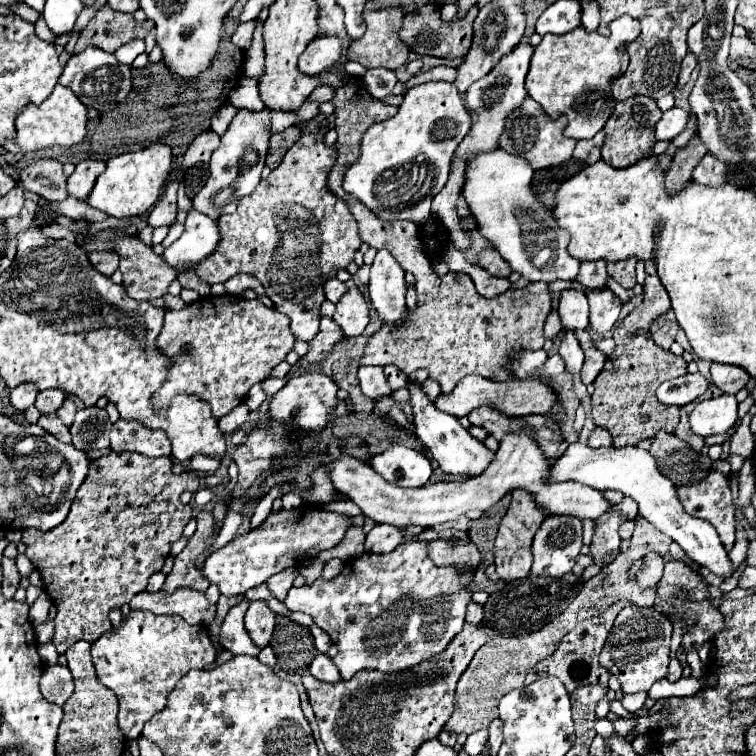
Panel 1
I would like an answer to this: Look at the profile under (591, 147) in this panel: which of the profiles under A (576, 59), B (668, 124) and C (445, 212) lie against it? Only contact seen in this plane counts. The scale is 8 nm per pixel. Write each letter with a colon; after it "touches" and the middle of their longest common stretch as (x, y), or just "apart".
A: touches (590, 137)
B: apart
C: apart

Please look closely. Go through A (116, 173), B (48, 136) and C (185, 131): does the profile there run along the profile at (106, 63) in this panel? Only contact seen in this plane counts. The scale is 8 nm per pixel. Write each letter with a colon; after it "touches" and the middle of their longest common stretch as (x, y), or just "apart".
A: apart
B: touches (74, 94)
C: touches (126, 96)

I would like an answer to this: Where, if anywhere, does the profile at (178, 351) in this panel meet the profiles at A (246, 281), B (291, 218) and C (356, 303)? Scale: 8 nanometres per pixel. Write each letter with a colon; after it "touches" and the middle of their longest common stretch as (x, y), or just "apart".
A: touches (233, 294)
B: touches (288, 321)
C: apart

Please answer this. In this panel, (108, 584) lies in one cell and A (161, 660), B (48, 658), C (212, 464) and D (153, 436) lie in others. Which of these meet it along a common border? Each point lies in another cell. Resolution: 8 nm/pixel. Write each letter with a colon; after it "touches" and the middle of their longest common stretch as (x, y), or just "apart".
A: touches (101, 636)
B: touches (55, 647)
C: touches (196, 471)
D: touches (141, 453)

